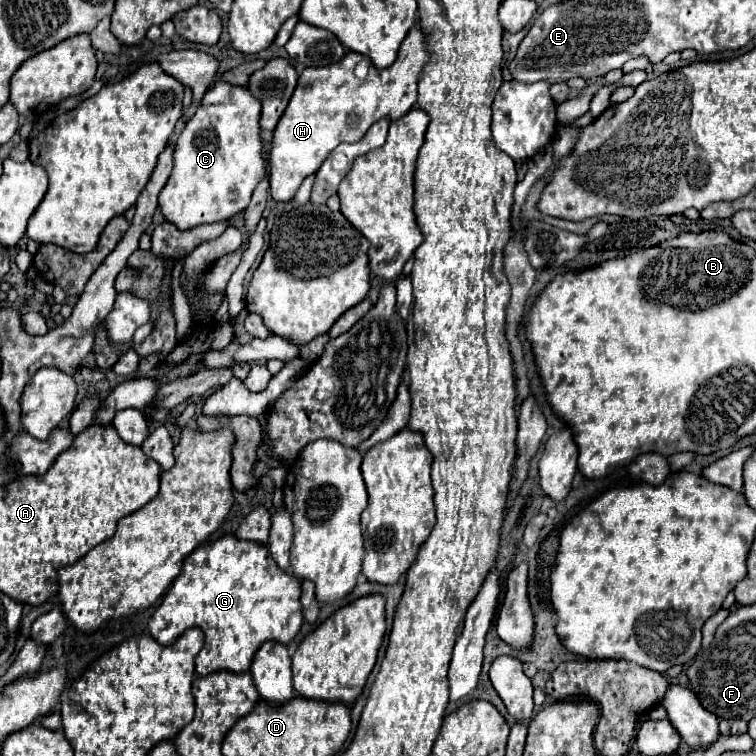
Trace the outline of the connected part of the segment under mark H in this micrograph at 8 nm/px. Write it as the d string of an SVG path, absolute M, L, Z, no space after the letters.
M419 23L401 43L399 57L391 67L375 69L371 65L369 75L365 79L357 79L353 69L359 59L359 53L349 51L335 65L307 67L299 75L291 103L287 105L283 119L275 125L271 149L267 153L269 191L275 201L289 201L297 193L303 179L317 173L321 163L339 143L357 143L375 121L387 115L391 119L399 119L415 105L417 77L421 67L427 63L425 35Z

